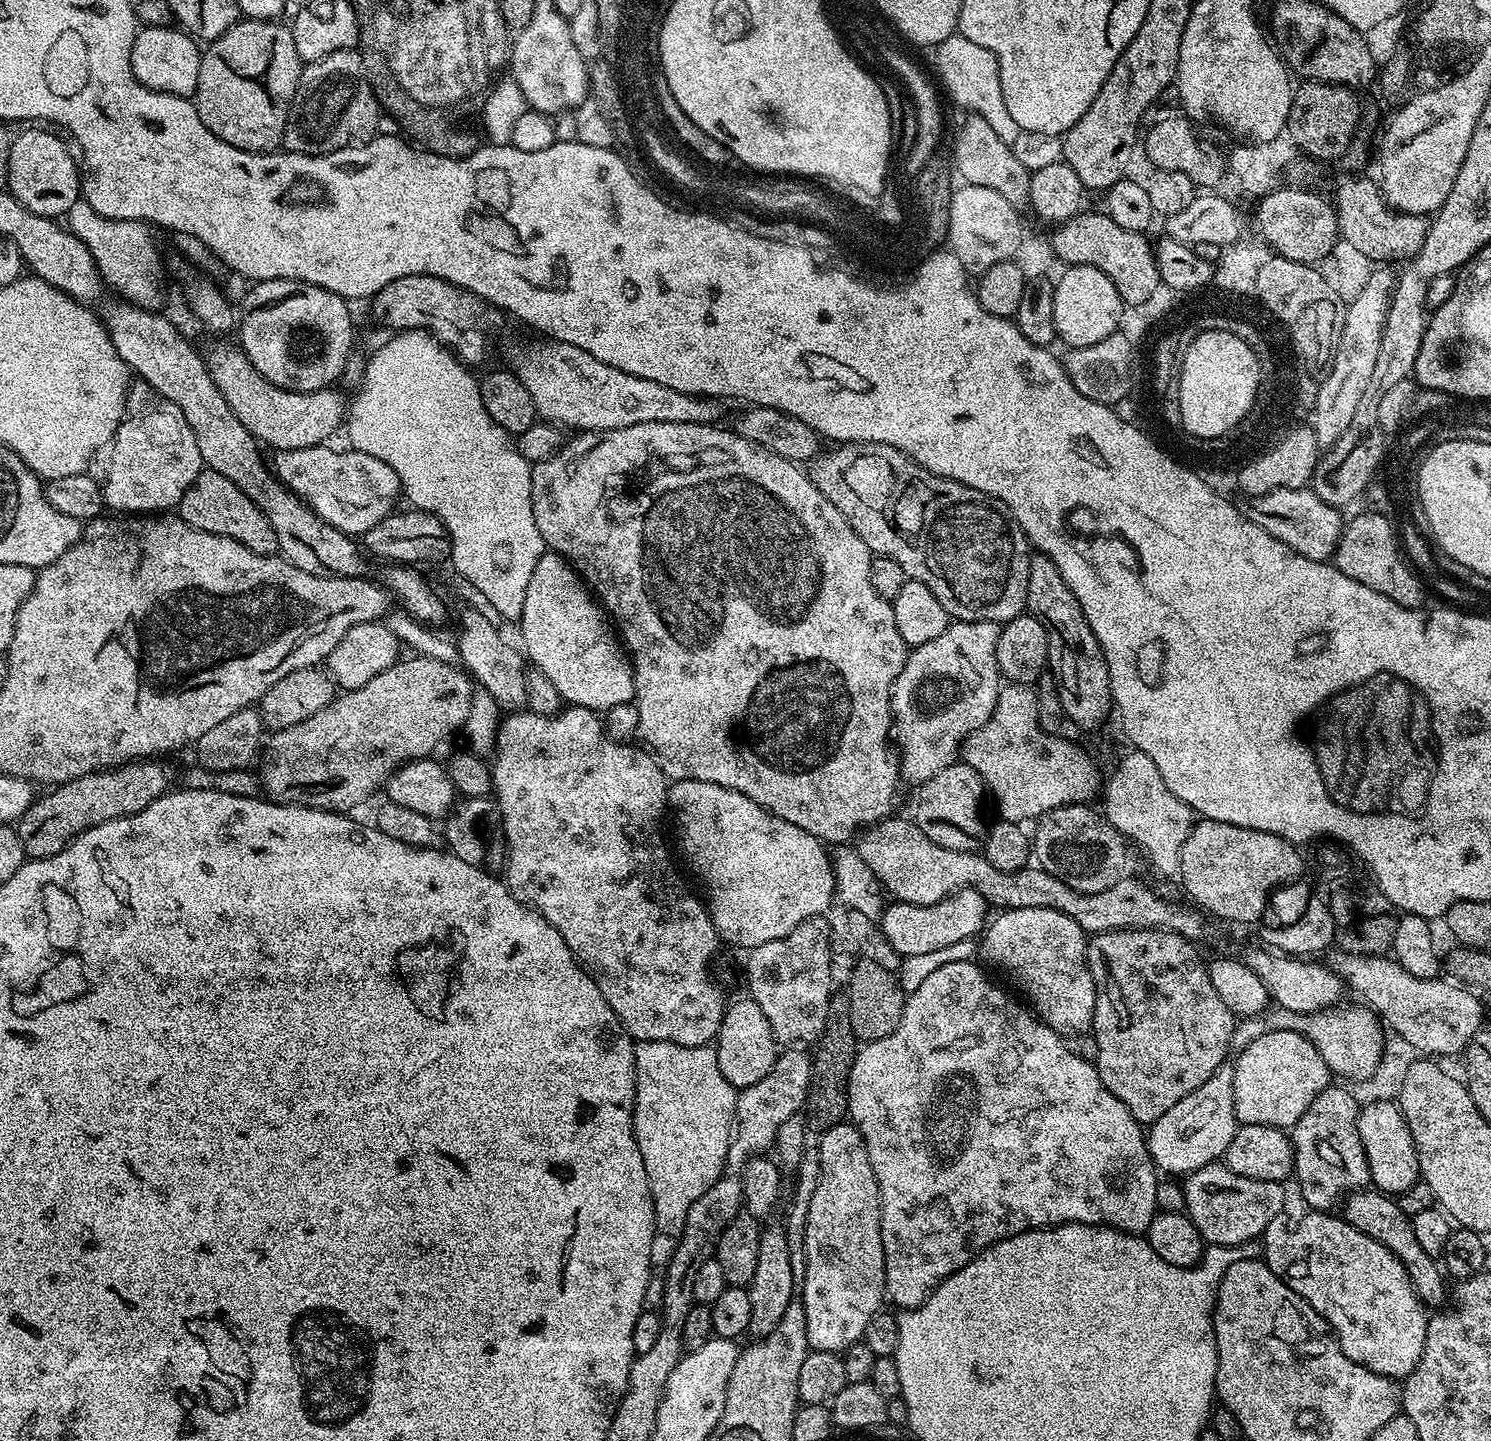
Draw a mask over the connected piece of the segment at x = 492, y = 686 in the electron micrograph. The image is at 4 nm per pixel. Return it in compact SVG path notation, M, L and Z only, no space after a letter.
M463 605L458 614L458 638L455 637L455 644L458 647L461 665L469 672L469 675L485 689L501 711L523 711L527 705L527 682L526 682L526 660L523 653L517 650L499 633L499 627L490 624L479 612L472 610L468 605Z

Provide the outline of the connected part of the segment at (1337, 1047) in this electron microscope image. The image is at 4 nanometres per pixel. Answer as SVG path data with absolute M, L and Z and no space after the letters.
M1272 1006L1258 1015L1243 1017L1232 1035L1232 1048L1245 1048L1250 1042L1262 1038L1263 1034L1277 1033L1278 1030L1291 1030L1308 1038L1322 1055L1333 1075L1350 1078L1351 1081L1368 1079L1383 1063L1385 1052L1384 1033L1382 1034L1379 1016L1371 1008L1358 1006L1338 1006L1315 1013L1297 1013L1285 1007Z

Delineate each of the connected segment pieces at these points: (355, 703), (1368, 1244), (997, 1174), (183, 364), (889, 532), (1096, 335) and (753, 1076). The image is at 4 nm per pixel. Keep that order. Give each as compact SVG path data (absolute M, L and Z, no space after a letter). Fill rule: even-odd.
M415 654L408 657L409 660L397 659L396 663L382 670L382 674L370 678L366 686L341 691L335 700L318 710L318 714L310 714L306 722L271 733L259 761L258 779L263 795L278 804L298 804L301 808L348 814L353 811L351 808L366 803L379 788L381 791L403 764L431 757L435 753L432 751L451 732L459 733L470 712L474 691L469 675L461 667L446 665L434 658ZM330 780L338 780L340 788L300 788Z
M1304 1210L1301 1216L1285 1214L1266 1226L1262 1237L1262 1259L1278 1278L1282 1278L1282 1282L1286 1282L1286 1286L1290 1286L1290 1290L1294 1290L1294 1294L1301 1296L1327 1322L1346 1358L1358 1362L1358 1366L1366 1366L1366 1370L1374 1374L1393 1378L1406 1377L1416 1369L1426 1346L1430 1316L1424 1301L1416 1295L1404 1264L1398 1262L1382 1242L1347 1224L1343 1215L1328 1210Z
M968 960L947 963L934 974L927 975L918 990L907 993L897 1028L878 1041L865 1043L857 1051L850 1070L848 1116L866 1142L870 1166L874 1166L880 1191L884 1290L887 1299L893 1300L900 1310L920 1307L939 1284L962 1270L962 1266L970 1263L979 1252L1014 1234L1057 1224L1104 1224L1120 1232L1144 1234L1158 1211L1158 1169L1148 1152L1145 1129L1133 1118L1130 1110L1126 1110L1126 1106L1106 1090L1095 1063L1084 1061L1069 1045L1067 1048L1065 1037L1046 1026L1015 995L1007 996L998 985L991 984L987 974L979 963Z
M127 302L115 303L108 305L104 312L102 311L102 323L108 330L108 337L118 358L122 358L122 362L126 362L128 368L141 381L148 383L158 394L164 395L170 402L174 402L179 410L182 410L183 417L190 424L195 441L198 442L203 463L211 471L230 478L230 482L234 482L240 487L268 515L270 526L274 526L274 534L278 534L279 555L298 570L306 570L306 574L364 576L366 556L361 545L353 537L344 535L322 518L318 518L318 514L314 514L299 496L288 491L276 479L275 475L270 474L269 465L267 468L256 457L257 441L253 440L252 435L246 430L246 426L242 426L242 422L238 422L238 418L234 418L234 410L230 410L230 406L226 406L226 398L222 398L222 390L218 390L218 386L214 386L214 378L210 378L210 370L205 357L196 353L195 346L166 317L159 316L161 314L159 311L140 308L136 304Z
M844 442L833 448L833 452L821 451L811 461L808 477L838 506L873 556L894 558L908 579L922 582L942 602L953 621L994 622L1003 626L1025 611L1030 545L1016 519L999 500L956 480L934 475L894 446Z
M1073 264L1063 270L1053 290L1056 335L1068 343L1069 349L1094 346L1094 342L1102 342L1102 338L1114 334L1120 327L1122 305L1118 290L1114 290L1114 282L1102 270L1089 264Z
M751 998L743 999L736 1000L733 1004L731 1001L725 1007L724 1017L714 1041L718 1054L718 1070L722 1070L722 1078L726 1078L726 1082L730 1082L730 1086L734 1086L737 1090L754 1086L754 1082L766 1078L766 1074L770 1074L778 1055L778 1045L770 1030L770 1022L766 1020L766 1014L762 1014L762 1006L758 1006L758 1002L754 1002Z

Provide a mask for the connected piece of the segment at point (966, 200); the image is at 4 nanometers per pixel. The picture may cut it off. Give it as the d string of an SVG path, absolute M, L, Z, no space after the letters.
M961 183L952 193L950 202L949 230L947 243L950 251L962 262L969 277L978 278L990 266L1013 259L1022 237L1021 213L998 190L986 190L986 186Z

